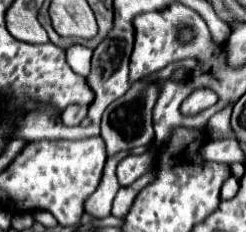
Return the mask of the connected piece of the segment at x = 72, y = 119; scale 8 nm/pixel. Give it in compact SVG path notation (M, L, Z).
M72 104L69 105L62 113L62 122L67 126L78 126L87 116L88 106Z

